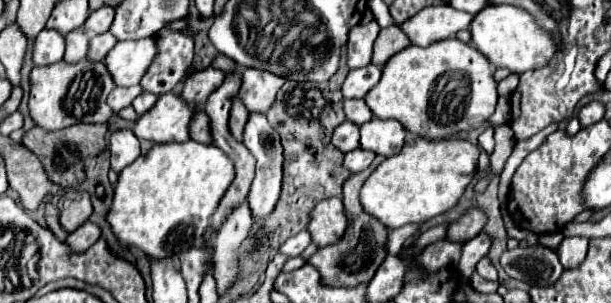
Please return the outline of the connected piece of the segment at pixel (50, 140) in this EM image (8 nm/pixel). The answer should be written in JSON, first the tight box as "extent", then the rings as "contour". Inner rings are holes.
{"extent":[22,124,108,188],"contour":[[[74,124],[58,132],[48,132],[34,126],[24,134],[22,144],[40,158],[52,182],[60,184],[62,188],[78,188],[84,182],[84,160],[86,156],[100,154],[106,148],[106,132],[108,124]]]}

